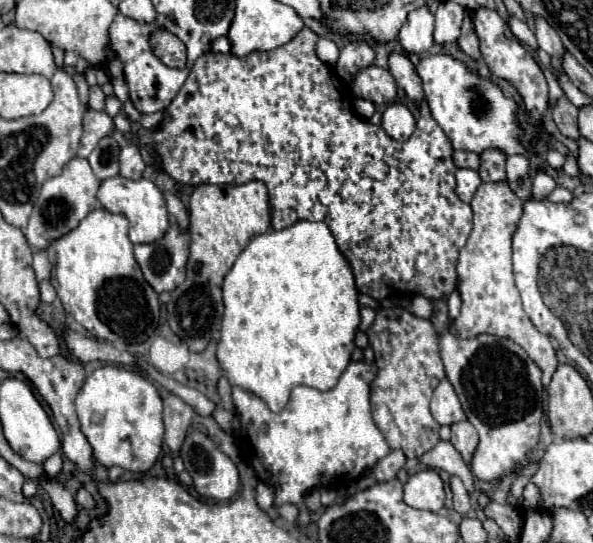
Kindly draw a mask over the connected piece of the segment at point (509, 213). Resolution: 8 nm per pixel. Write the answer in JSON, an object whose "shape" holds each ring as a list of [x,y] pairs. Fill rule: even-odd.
{"shape":[[[507,181],[481,183],[475,197],[471,199],[471,209],[473,231],[465,247],[459,251],[457,263],[457,291],[461,293],[463,307],[461,315],[453,321],[453,325],[459,337],[463,339],[487,333],[495,337],[507,337],[519,343],[543,371],[543,385],[547,387],[553,371],[557,369],[555,349],[551,345],[551,339],[539,333],[525,315],[511,269],[511,235],[517,229],[517,221],[523,211],[523,201],[511,191]]]}

